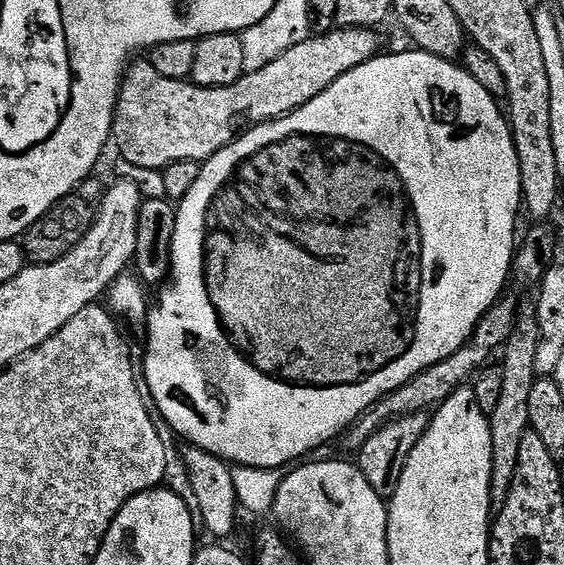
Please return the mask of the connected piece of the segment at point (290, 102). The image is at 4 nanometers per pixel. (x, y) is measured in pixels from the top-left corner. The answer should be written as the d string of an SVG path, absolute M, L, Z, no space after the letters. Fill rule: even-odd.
M335 27L329 33L311 35L306 41L284 51L266 67L243 73L236 84L211 89L195 85L189 80L168 79L160 75L160 71L156 71L156 67L149 59L135 60L127 68L126 75L122 79L122 89L118 93L118 106L114 112L113 144L115 146L118 144L123 159L138 169L162 171L175 161L199 163L207 161L209 157L216 155L216 151L220 151L239 136L238 121L261 123L273 121L276 117L284 117L293 109L301 109L304 103L323 93L332 83L336 83L336 79L340 79L340 75L379 56L383 48L382 41L374 33L377 32L370 27Z

